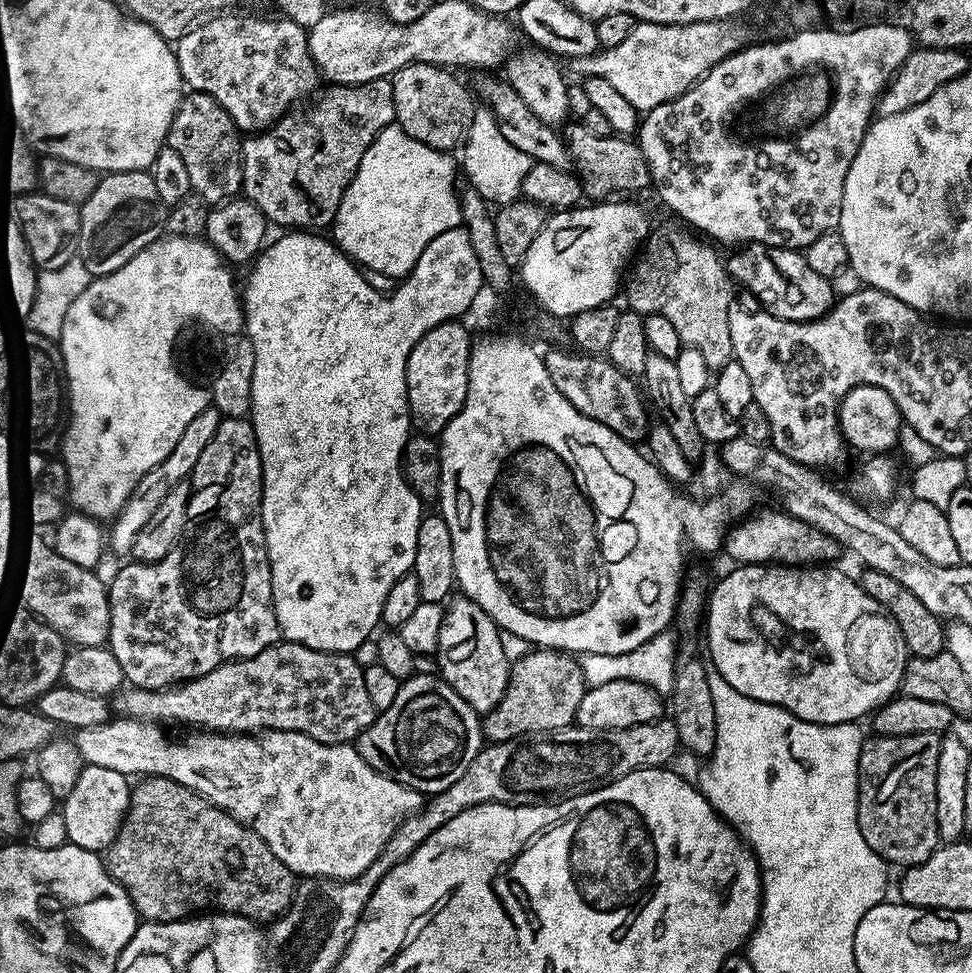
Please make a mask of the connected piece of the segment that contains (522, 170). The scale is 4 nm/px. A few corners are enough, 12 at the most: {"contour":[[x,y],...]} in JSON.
{"contour":[[477,111],[466,145],[471,191],[517,203],[534,161]]}

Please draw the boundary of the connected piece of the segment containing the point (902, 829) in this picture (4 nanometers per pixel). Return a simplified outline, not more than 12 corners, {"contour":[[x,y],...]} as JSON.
{"contour":[[937,733],[876,736],[858,758],[858,826],[889,865],[926,862]]}

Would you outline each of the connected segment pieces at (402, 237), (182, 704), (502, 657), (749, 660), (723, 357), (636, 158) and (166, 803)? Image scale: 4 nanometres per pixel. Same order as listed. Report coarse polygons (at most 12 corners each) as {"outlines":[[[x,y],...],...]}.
{"outlines":[[[404,133],[369,153],[334,240],[400,280],[463,225],[454,158]],[[281,642],[125,691],[131,719],[352,744],[376,721],[352,654]],[[460,594],[436,639],[439,675],[482,716],[510,661],[501,629]],[[741,564],[711,667],[815,724],[897,695],[908,647],[836,566]],[[676,232],[644,241],[631,311],[662,314],[709,370],[733,359],[734,284]],[[576,122],[568,155],[592,198],[640,192],[652,175],[639,143]],[[135,785],[110,871],[139,915],[271,922],[296,873],[194,790]]]}

